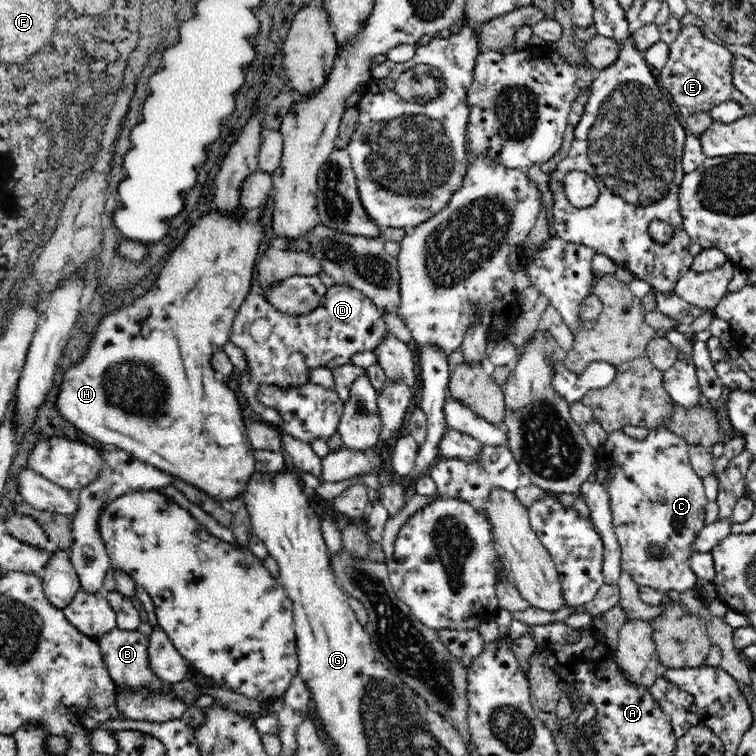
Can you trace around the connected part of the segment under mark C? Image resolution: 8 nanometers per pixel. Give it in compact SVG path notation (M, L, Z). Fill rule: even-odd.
M658 427L651 430L644 440L636 440L636 436L628 436L622 431L612 432L596 454L598 465L607 469L610 479L606 486L611 501L612 524L622 551L621 570L628 572L639 585L662 592L677 590L680 594L688 588L696 588L695 584L700 581L691 569L690 559L695 538L706 525L705 507L709 500L703 480L696 475L690 463L689 446L669 428ZM651 547L668 551L666 558L653 558Z

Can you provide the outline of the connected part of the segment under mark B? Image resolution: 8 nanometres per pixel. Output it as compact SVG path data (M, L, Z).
M118 627L112 628L108 634L104 634L102 638L98 638L98 645L102 651L102 659L108 667L108 674L116 685L123 688L136 689L141 685L151 689L151 692L171 694L171 683L161 681L156 678L156 674L152 672L152 667L148 663L148 637L140 633L138 630L120 630Z

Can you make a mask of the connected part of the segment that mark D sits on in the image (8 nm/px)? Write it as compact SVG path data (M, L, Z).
M335 284L327 288L318 307L308 314L298 316L280 313L267 302L264 295L250 294L246 296L243 306L238 308L229 336L229 340L244 351L244 356L248 359L248 364L245 365L248 367L248 372L240 376L238 392L242 392L242 396L248 402L248 408L254 414L258 414L262 422L280 428L283 424L282 416L274 408L267 408L258 401L257 394L260 386L275 384L284 390L294 388L294 386L306 386L311 383L308 370L312 368L330 369L350 364L350 358L354 354L374 350L380 342L384 342L388 334L388 327L382 319L382 312L379 308L365 294L348 285Z

